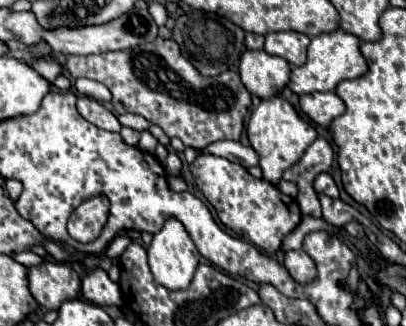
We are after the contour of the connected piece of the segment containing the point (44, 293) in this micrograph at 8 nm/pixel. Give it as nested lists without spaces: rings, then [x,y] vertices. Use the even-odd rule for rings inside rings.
[[[55,262],[31,266],[27,280],[33,298],[45,310],[59,310],[61,302],[77,298],[81,288],[81,280],[79,276],[73,276],[71,268]]]

